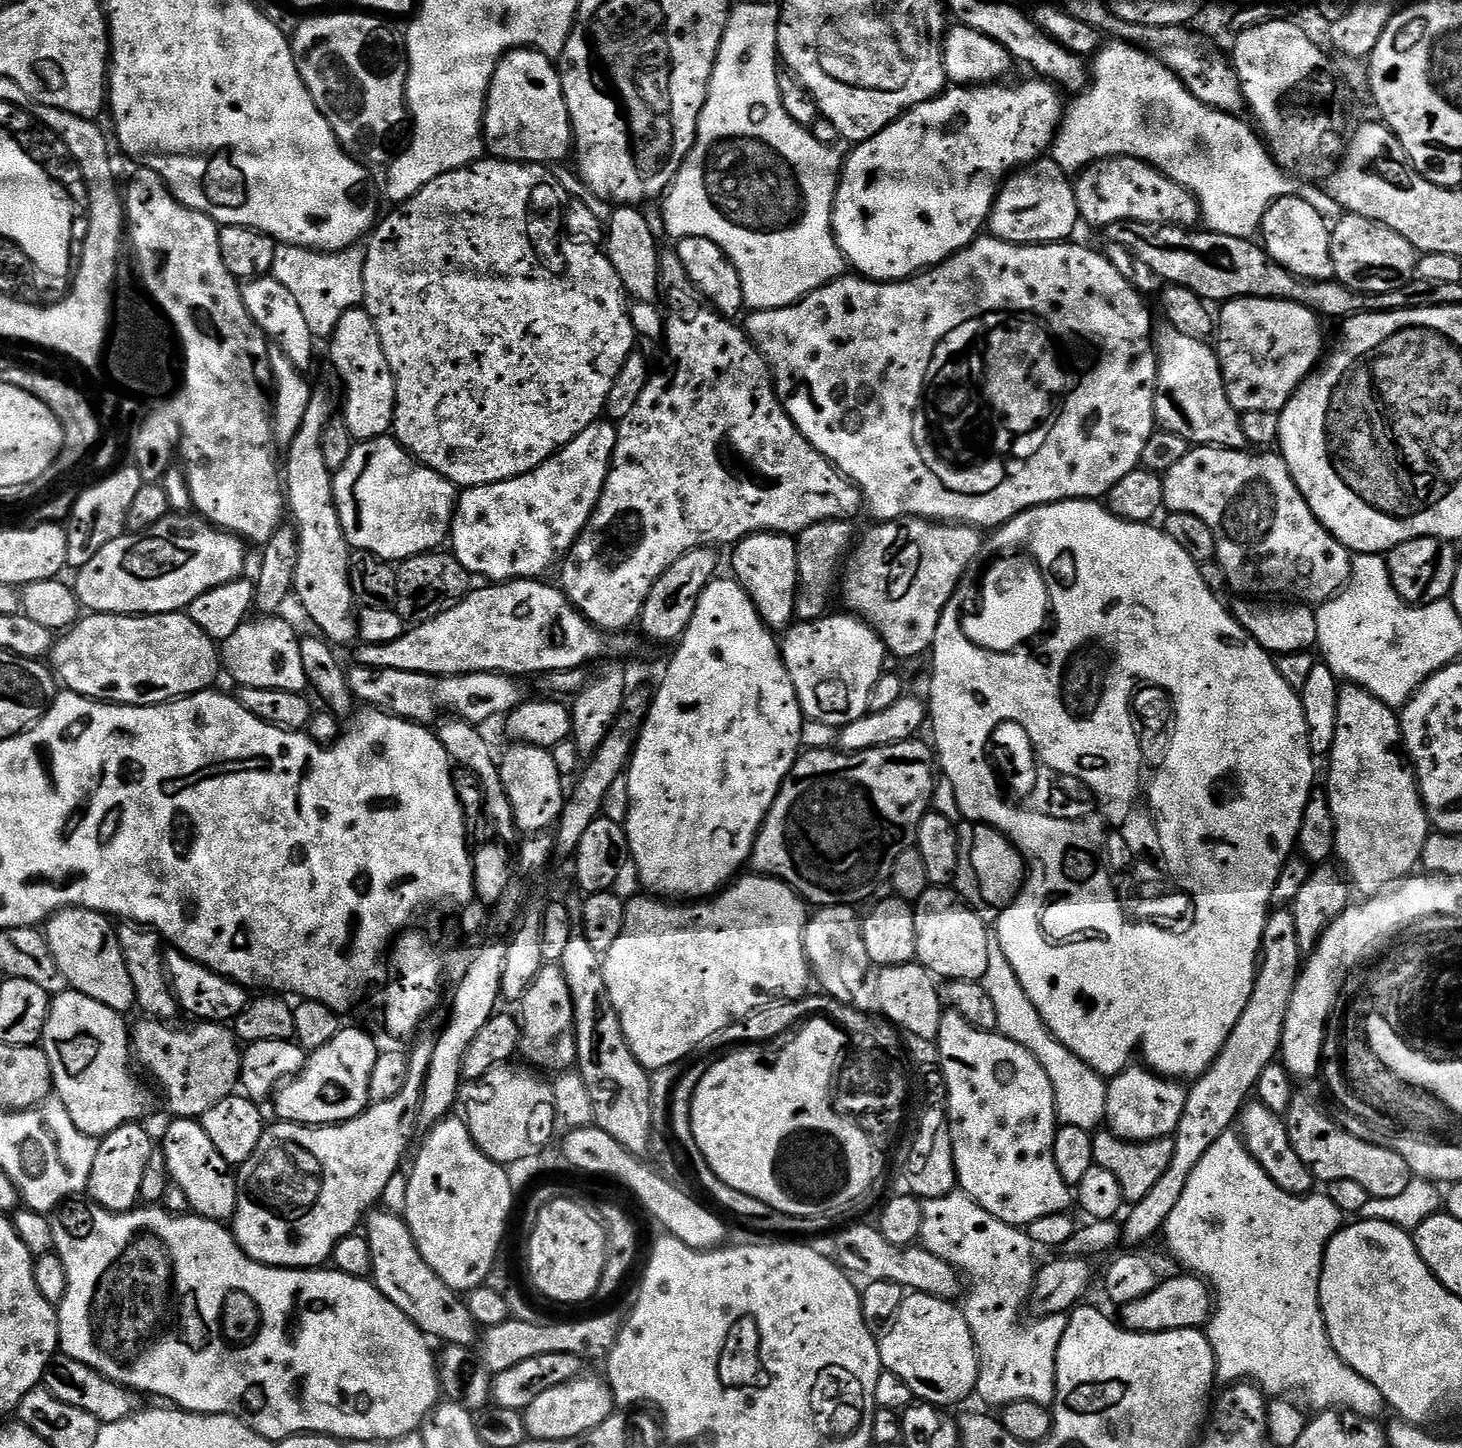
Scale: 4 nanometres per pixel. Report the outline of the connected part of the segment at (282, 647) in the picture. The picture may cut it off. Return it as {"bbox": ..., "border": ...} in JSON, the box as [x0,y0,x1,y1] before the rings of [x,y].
{"bbox":[218,614,310,693],"border":[[[276,614],[255,618],[244,621],[230,638],[221,641],[218,655],[223,671],[228,672],[239,687],[305,693],[310,683],[302,663],[297,627]]]}

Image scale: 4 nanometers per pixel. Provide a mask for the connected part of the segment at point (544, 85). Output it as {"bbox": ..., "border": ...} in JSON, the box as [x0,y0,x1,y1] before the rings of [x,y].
{"bbox":[484,48,574,166],"border":[[[513,48],[496,63],[488,97],[484,99],[484,147],[495,159],[518,164],[553,166],[567,156],[569,159],[574,148],[572,123],[557,65],[546,53],[537,52],[535,48]]]}

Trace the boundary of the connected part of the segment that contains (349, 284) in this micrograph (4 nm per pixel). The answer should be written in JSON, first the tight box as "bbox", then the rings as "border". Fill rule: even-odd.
{"bbox":[271,244,365,337],"border":[[[280,244],[274,254],[274,266],[271,276],[290,294],[294,294],[302,315],[306,318],[306,326],[310,326],[313,337],[331,337],[332,331],[338,326],[342,314],[352,308],[361,307],[364,303],[364,254],[365,249],[360,246],[344,248],[341,252],[317,252],[315,248],[299,248],[293,244]]]}

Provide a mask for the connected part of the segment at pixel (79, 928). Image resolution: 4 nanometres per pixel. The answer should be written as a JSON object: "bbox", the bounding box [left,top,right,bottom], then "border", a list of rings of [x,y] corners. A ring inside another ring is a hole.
{"bbox":[46,908,138,1014],"border":[[[63,908],[47,921],[46,939],[48,949],[56,959],[58,970],[75,991],[102,1002],[118,1013],[128,1014],[132,1007],[137,1007],[138,1001],[128,963],[124,961],[124,951],[120,949],[117,929],[115,927],[112,929],[111,923],[113,924],[113,921],[103,912],[92,912],[89,908]]]}

